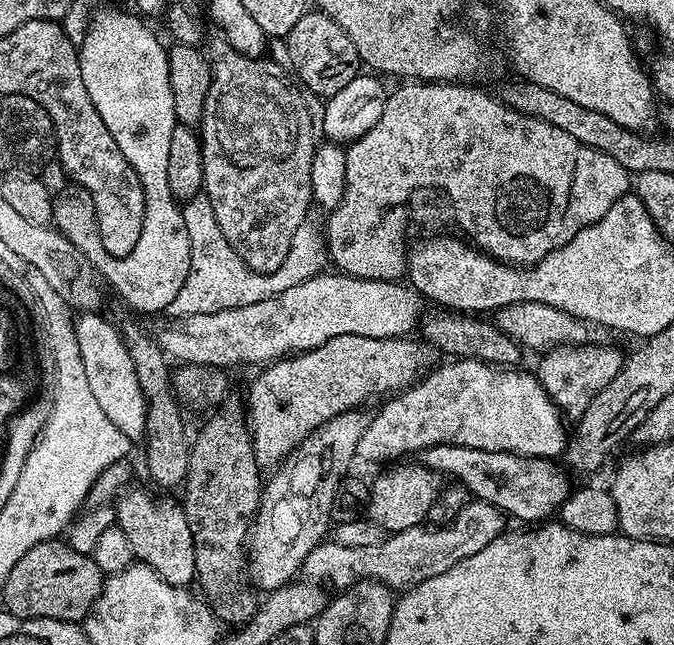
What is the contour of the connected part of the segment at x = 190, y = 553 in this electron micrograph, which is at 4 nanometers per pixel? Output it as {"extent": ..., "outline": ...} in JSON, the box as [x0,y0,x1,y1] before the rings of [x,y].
{"extent":[115,488,196,588],"outline":[[[132,488],[120,493],[115,501],[115,523],[130,538],[134,546],[136,560],[150,566],[170,586],[188,588],[196,580],[196,563],[194,562],[194,538],[186,522],[186,514],[179,503],[163,500],[155,491],[147,492],[144,488]]]}

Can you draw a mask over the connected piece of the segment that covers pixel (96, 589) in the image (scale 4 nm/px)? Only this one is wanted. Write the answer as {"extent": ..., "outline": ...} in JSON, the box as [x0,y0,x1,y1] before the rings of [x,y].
{"extent":[3,539,105,624],"outline":[[[59,539],[47,540],[26,550],[18,566],[10,570],[10,578],[6,578],[3,611],[23,620],[50,618],[75,624],[88,619],[88,611],[104,589],[105,573],[100,571],[87,551],[79,552],[60,543]]]}

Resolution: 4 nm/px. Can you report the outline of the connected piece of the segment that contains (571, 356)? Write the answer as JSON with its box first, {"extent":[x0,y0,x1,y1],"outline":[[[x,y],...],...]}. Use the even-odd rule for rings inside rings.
{"extent":[534,346,625,421],"outline":[[[561,346],[549,350],[539,357],[540,369],[534,372],[541,386],[548,391],[548,397],[569,421],[579,420],[580,415],[594,402],[594,394],[606,390],[614,382],[614,374],[624,365],[625,357],[608,348],[580,348],[584,346]]]}

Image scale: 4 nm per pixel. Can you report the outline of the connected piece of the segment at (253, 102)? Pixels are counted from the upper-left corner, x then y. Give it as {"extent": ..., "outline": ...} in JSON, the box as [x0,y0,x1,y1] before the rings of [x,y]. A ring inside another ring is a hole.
{"extent":[198,38,318,273],"outline":[[[217,38],[208,50],[206,48],[206,59],[212,70],[212,85],[210,90],[206,90],[202,118],[198,125],[200,147],[204,149],[202,192],[208,196],[214,208],[222,234],[246,266],[262,273],[276,271],[286,259],[291,238],[309,219],[308,207],[312,208],[314,204],[311,160],[317,150],[318,140],[312,137],[314,129],[303,101],[305,93],[294,83],[283,63],[280,65],[269,58],[238,54],[238,50],[231,48],[223,38]]]}

